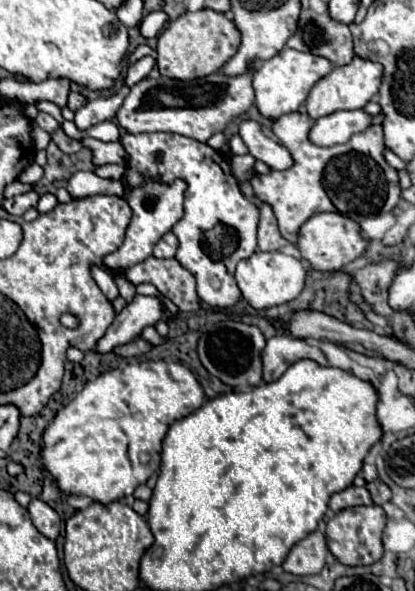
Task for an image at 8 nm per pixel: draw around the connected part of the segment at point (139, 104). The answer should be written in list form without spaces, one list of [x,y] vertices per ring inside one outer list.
[[[249,63],[249,69],[237,77],[225,77],[225,73],[221,71],[193,81],[177,81],[169,77],[159,79],[145,77],[143,81],[131,87],[129,95],[123,99],[123,105],[119,107],[115,117],[127,133],[169,131],[205,143],[213,133],[223,131],[231,119],[243,115],[253,105],[255,101],[255,93],[251,87],[253,73],[255,65]]]

